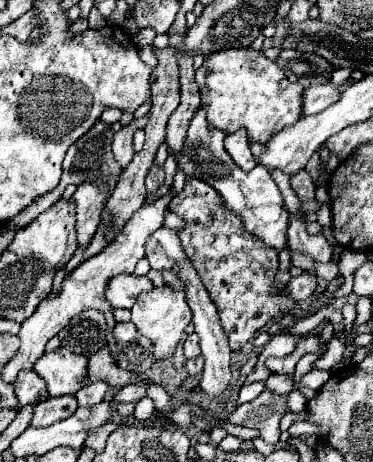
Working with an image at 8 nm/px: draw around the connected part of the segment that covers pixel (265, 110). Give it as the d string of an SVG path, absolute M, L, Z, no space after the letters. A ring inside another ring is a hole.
M246 48L212 52L196 70L196 84L202 94L202 106L206 108L206 122L208 126L224 130L228 134L228 138L224 140L224 150L244 172L256 166L256 158L248 148L248 138L264 144L276 130L282 130L284 126L290 126L300 118L300 98L304 88L300 84L290 84L282 90L282 78L284 70L276 62Z

